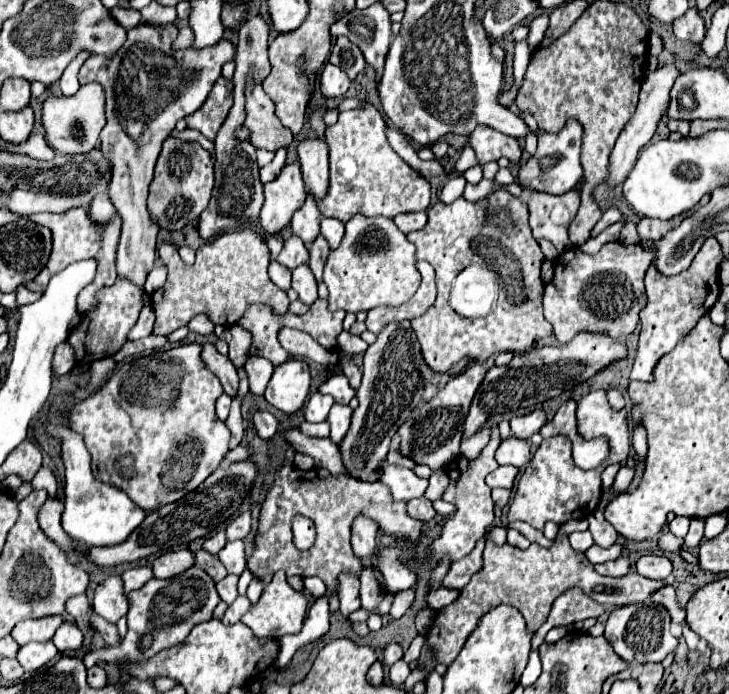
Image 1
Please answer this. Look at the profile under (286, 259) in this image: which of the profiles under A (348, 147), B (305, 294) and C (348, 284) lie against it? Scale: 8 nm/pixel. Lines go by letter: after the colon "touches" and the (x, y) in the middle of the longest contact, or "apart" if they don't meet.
A: apart
B: touches (299, 266)
C: apart

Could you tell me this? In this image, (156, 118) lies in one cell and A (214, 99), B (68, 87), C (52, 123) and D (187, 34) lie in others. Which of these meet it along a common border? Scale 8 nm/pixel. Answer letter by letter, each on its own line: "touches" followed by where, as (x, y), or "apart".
A: touches (204, 100)
B: touches (80, 68)
C: touches (104, 106)
D: touches (179, 47)

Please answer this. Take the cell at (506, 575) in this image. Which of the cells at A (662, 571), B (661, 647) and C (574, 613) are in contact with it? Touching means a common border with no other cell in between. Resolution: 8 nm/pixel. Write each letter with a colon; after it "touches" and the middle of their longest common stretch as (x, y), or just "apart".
A: touches (650, 578)
B: touches (629, 604)
C: touches (564, 593)

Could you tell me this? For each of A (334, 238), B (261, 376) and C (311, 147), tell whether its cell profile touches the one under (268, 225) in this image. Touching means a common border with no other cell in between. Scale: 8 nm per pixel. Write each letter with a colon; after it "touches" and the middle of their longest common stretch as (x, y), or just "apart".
A: apart
B: apart
C: touches (302, 178)

